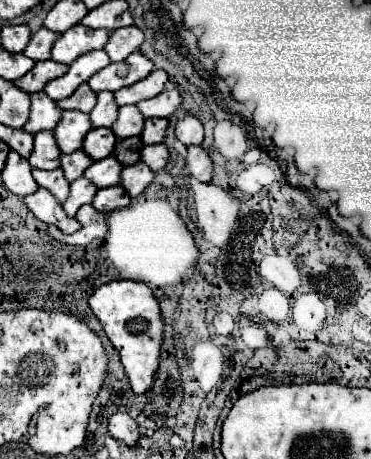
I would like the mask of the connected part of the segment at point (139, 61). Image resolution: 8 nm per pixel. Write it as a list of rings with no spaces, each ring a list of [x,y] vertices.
[[[140,51],[132,53],[120,63],[110,63],[108,67],[100,69],[88,79],[92,91],[118,91],[122,87],[134,85],[136,81],[144,79],[154,69],[154,63],[146,59]]]

